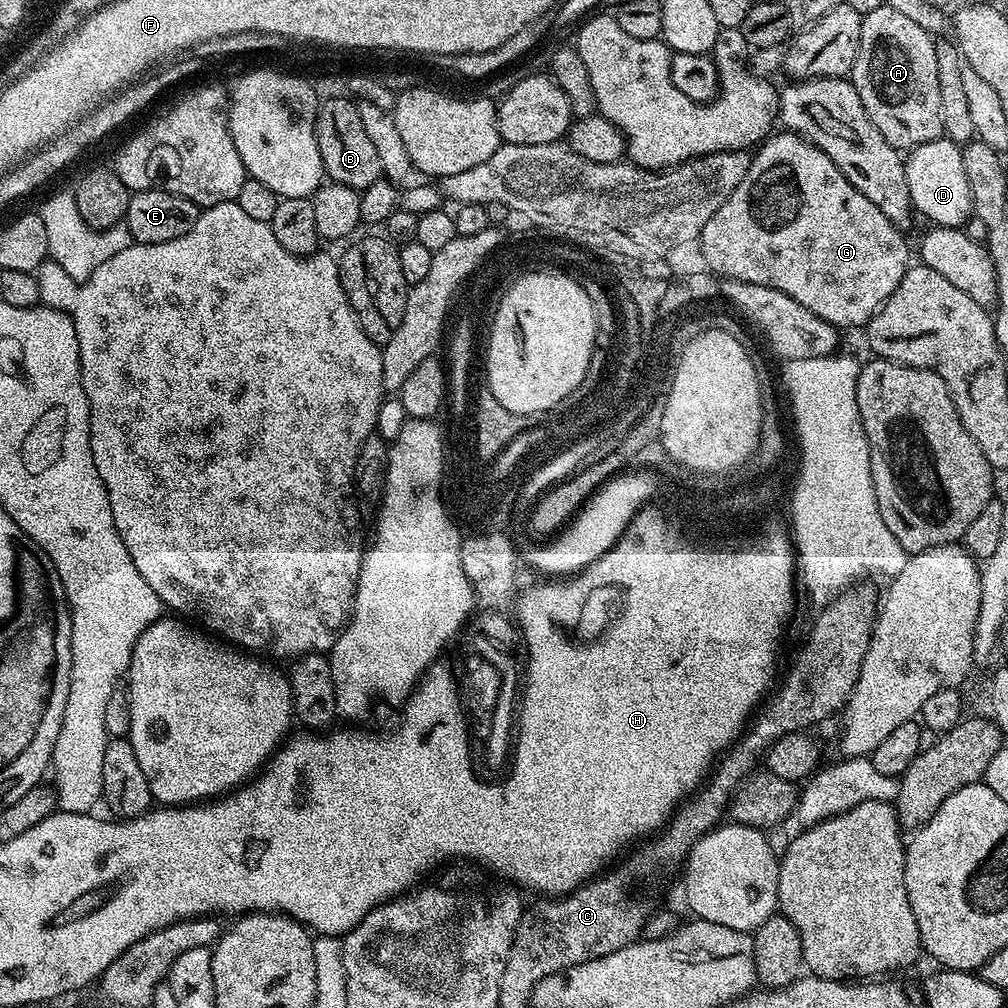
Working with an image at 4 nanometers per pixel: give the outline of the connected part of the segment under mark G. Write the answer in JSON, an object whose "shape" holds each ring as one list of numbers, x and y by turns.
{"shape":[[780,130,755,149,746,178,742,178,734,194,718,206,714,218,706,222,698,247,709,264,707,267,717,277,782,290,782,294,790,294,794,302,806,306,806,310,818,314,818,318,830,322,837,330,845,330,863,329,886,298,898,290,898,282,902,282,910,267,904,236,905,233,895,228,890,218,855,188,818,146,794,132]]}

